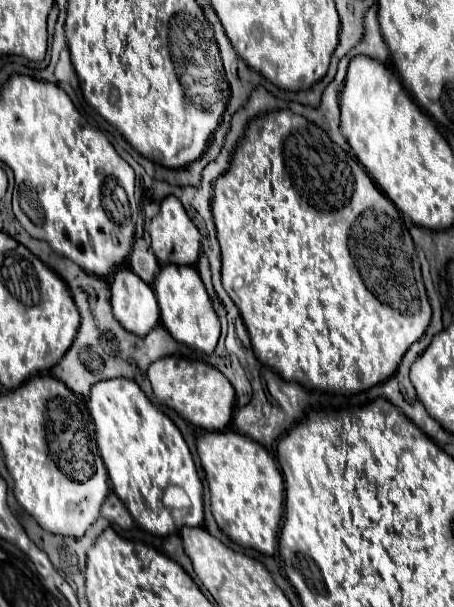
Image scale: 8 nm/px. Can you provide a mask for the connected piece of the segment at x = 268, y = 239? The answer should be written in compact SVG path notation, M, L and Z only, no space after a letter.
M283 109L283 111L259 115L253 121L249 121L233 153L227 173L223 173L213 185L211 211L213 211L213 221L217 227L217 241L221 245L223 287L227 295L233 299L233 303L237 305L245 321L257 359L263 365L277 371L285 381L295 381L307 389L353 395L353 393L371 389L377 383L387 381L397 371L407 349L417 339L423 337L431 321L431 305L429 305L425 287L421 283L421 269L419 269L413 241L409 235L407 235L407 241L403 239L405 225L397 207L377 189L373 179L367 175L367 171L359 165L359 161L351 153L343 151L337 143L329 139L329 135L321 127L307 121L305 117L295 115L289 109L287 111Z

